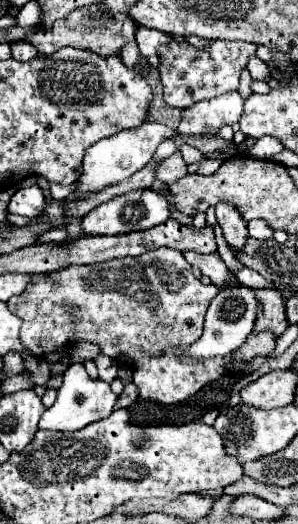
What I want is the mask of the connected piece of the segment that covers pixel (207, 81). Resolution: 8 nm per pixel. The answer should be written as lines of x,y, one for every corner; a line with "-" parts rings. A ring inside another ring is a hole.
212,40
210,50
198,52
188,42
170,42
160,50
160,78
164,86
164,100
168,106
190,108
192,104
220,94
238,90
240,72
246,68
248,56
256,52
254,44
244,41

